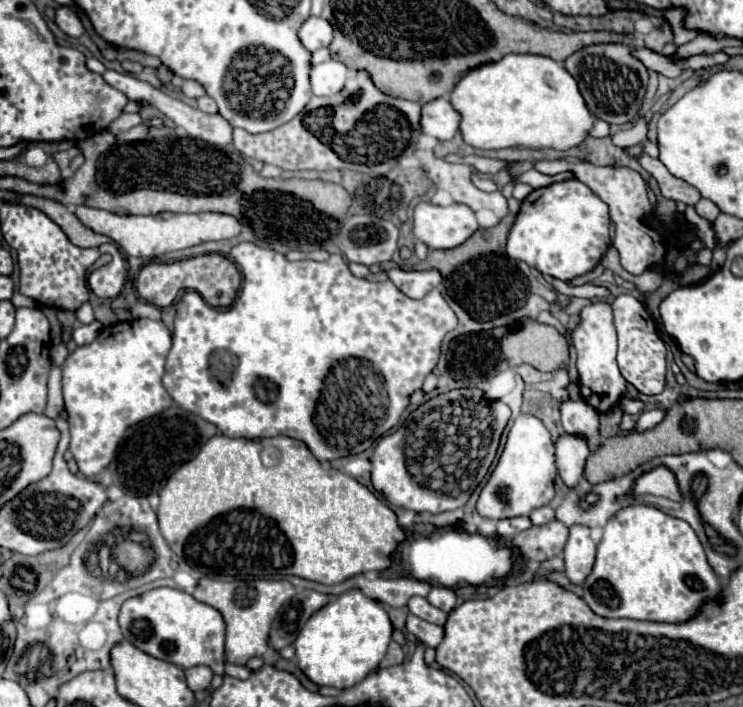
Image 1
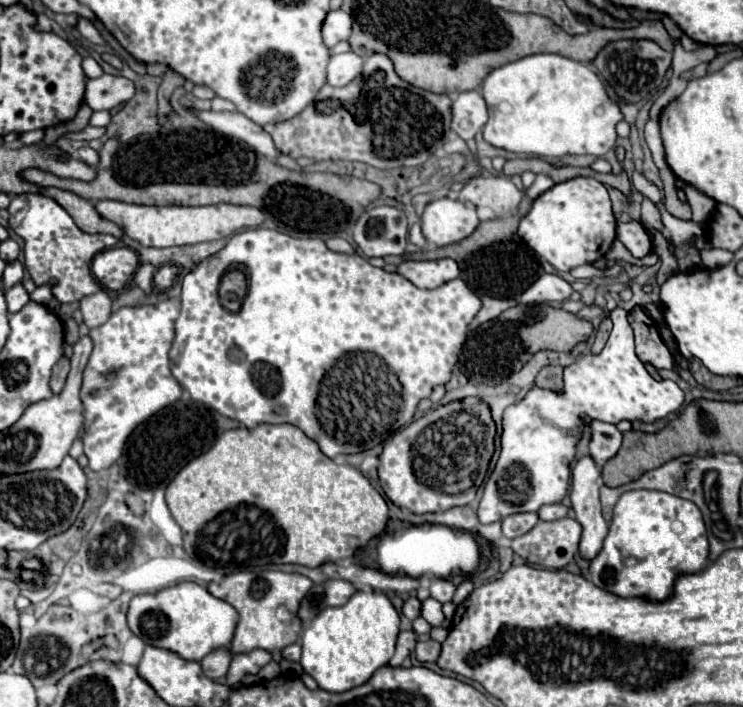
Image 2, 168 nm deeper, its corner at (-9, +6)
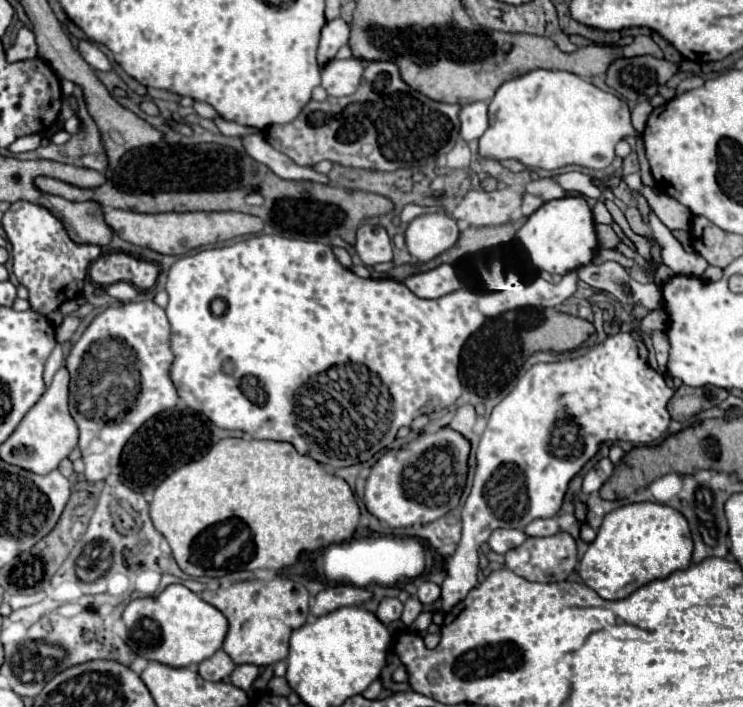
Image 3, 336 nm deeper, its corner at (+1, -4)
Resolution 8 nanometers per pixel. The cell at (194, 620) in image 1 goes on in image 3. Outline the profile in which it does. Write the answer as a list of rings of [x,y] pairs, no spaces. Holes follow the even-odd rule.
[[[183,584],[167,586],[157,598],[137,598],[127,604],[135,616],[129,620],[127,644],[145,660],[155,660],[171,668],[187,668],[215,654],[227,634],[227,618],[211,604],[201,600]]]

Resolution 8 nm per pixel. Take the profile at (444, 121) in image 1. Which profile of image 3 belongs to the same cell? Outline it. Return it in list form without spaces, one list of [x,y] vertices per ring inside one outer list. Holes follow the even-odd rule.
[[[473,102],[461,108],[459,112],[459,136],[465,142],[481,138],[481,134],[487,130],[487,104],[485,102]]]

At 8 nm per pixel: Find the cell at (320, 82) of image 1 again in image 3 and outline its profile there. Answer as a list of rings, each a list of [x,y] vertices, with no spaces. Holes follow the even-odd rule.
[[[357,58],[331,60],[321,72],[321,86],[329,96],[349,96],[357,90],[363,74],[363,64]]]

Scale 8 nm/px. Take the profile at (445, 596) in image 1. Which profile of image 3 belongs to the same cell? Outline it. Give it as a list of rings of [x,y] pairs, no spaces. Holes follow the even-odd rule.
[[[425,580],[425,582],[419,586],[419,590],[417,590],[417,598],[419,598],[425,606],[435,604],[435,602],[439,600],[439,596],[441,596],[441,588],[439,588],[437,584],[429,582],[429,580]]]

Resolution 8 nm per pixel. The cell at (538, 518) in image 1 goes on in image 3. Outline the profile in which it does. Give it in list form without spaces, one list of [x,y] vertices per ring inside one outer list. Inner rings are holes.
[[[545,518],[545,520],[533,520],[527,528],[527,536],[553,536],[559,532],[559,522],[557,518]]]

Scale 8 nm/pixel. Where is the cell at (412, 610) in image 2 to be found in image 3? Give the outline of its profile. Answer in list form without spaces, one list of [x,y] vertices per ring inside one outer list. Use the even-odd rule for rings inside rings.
[[[385,598],[381,604],[379,604],[379,610],[377,610],[377,618],[383,622],[383,624],[391,624],[393,620],[399,620],[403,614],[403,604],[401,600],[397,598]]]

